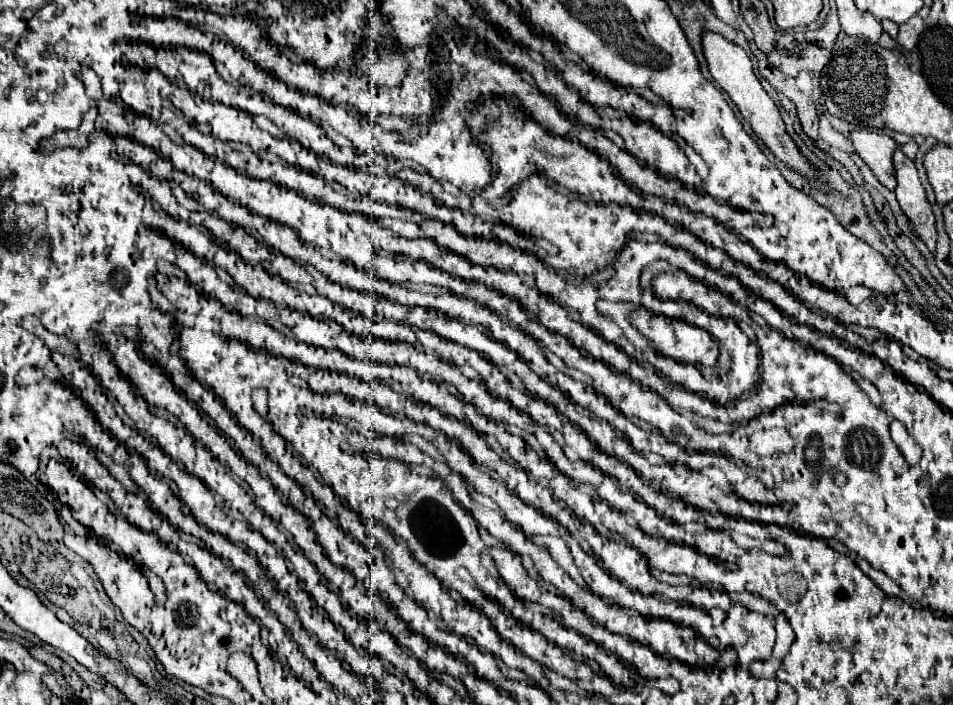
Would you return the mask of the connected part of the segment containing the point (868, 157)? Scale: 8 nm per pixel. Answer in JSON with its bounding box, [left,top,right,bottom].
[849,131,899,191]

